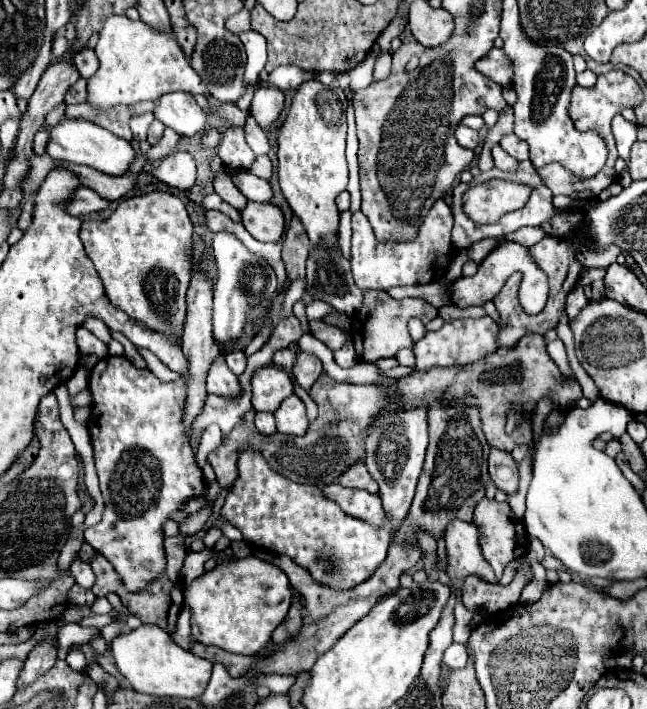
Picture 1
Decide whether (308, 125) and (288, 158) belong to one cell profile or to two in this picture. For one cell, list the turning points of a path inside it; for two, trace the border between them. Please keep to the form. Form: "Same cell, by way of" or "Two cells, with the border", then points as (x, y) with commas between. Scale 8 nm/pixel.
Same cell, by way of (295, 140)

